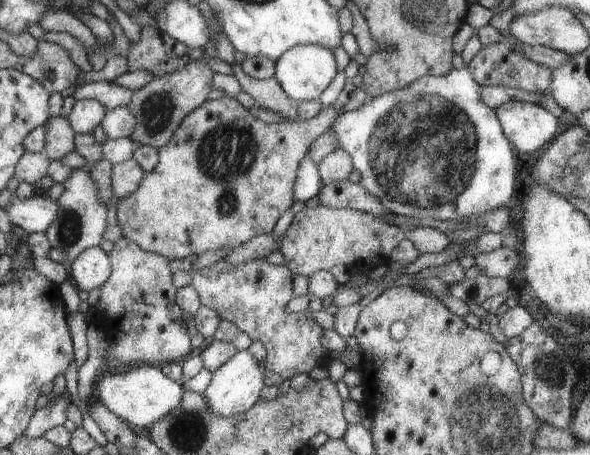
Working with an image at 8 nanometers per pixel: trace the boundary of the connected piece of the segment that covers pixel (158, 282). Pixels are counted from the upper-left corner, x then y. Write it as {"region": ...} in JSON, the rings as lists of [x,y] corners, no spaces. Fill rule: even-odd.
{"region":[[[124,237],[114,245],[110,254],[113,262],[111,279],[103,286],[103,297],[96,306],[105,320],[111,320],[110,348],[107,352],[109,371],[113,371],[116,366],[143,363],[163,366],[165,362],[181,362],[181,358],[191,352],[191,336],[180,323],[184,311],[177,304],[178,288],[173,282],[169,260],[165,256],[143,251],[139,244]]]}

